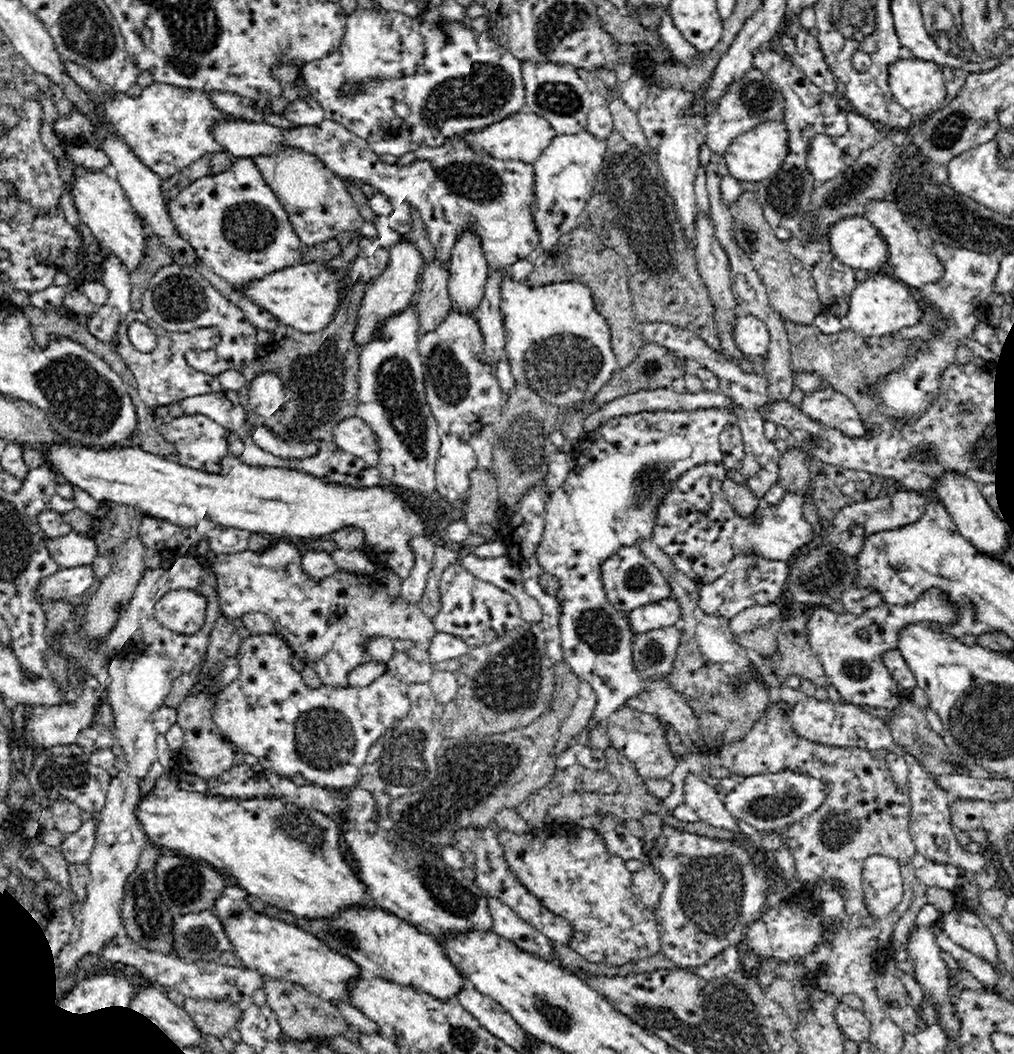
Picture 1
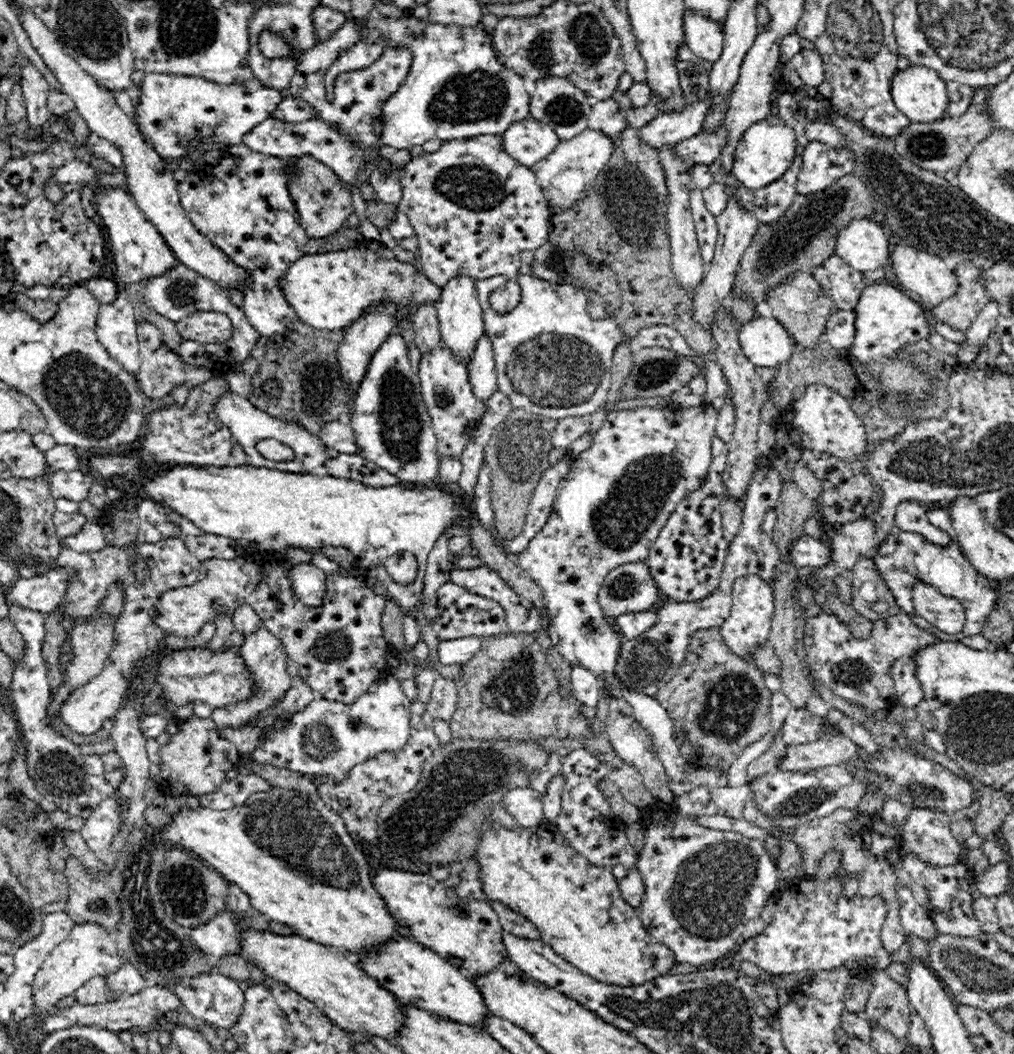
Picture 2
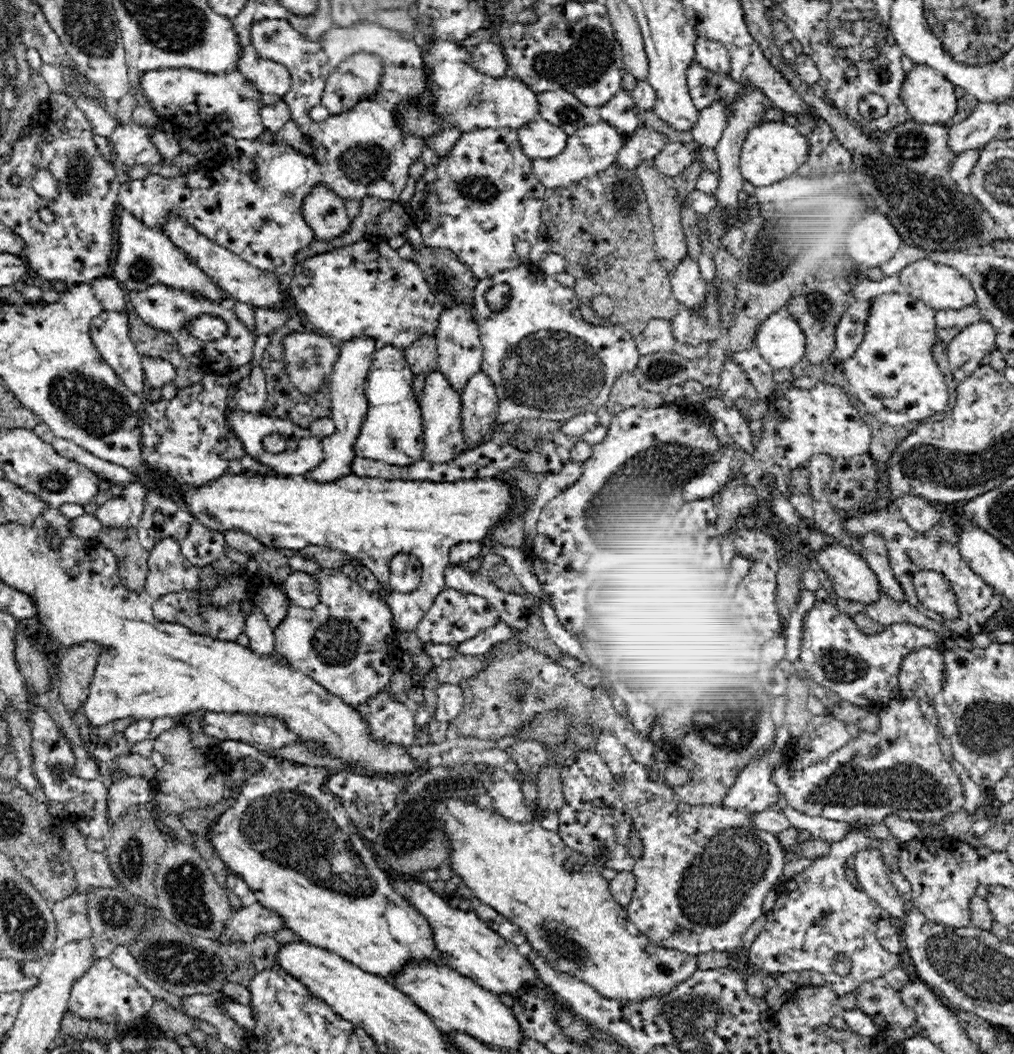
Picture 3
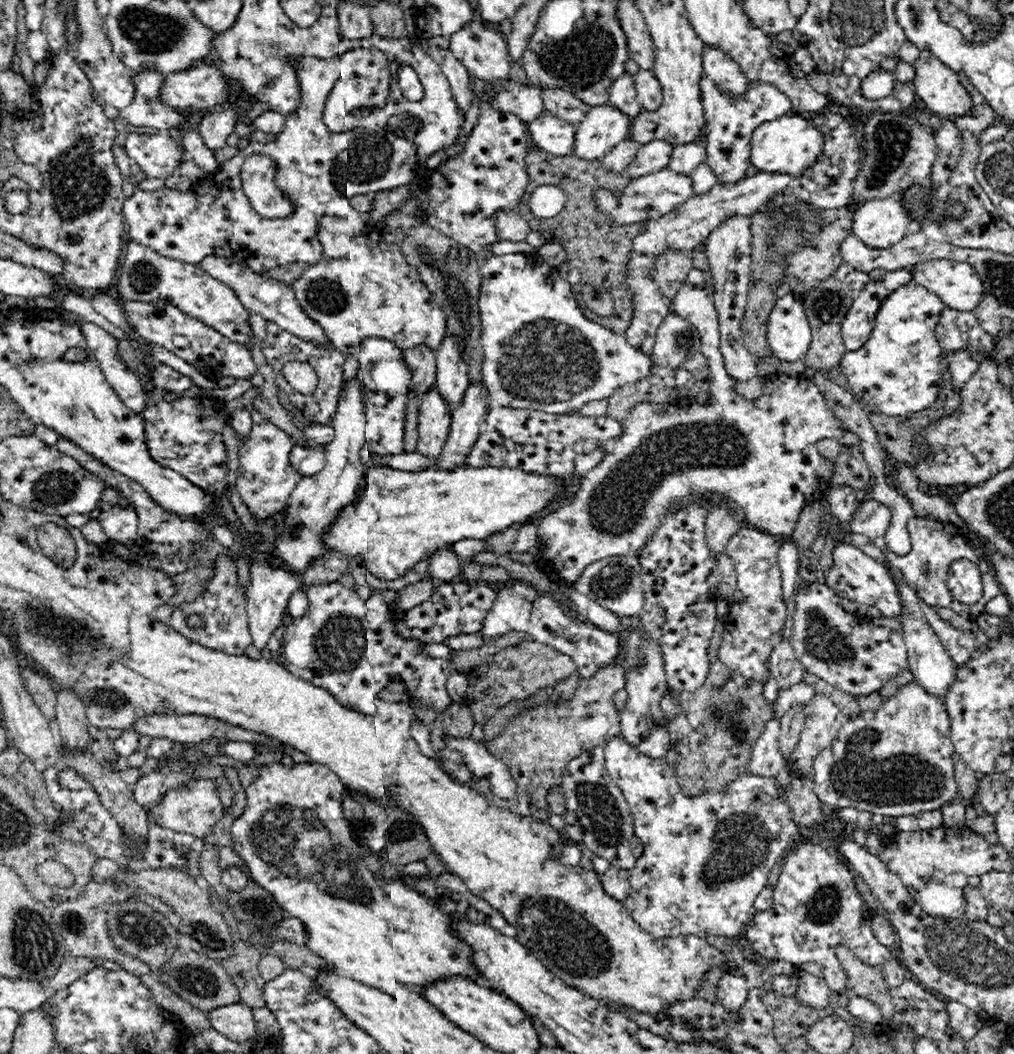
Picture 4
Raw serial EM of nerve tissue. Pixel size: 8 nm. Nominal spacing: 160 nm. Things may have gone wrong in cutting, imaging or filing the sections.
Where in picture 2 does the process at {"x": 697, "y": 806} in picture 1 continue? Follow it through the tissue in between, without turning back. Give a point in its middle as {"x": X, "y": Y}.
{"x": 609, "y": 511}

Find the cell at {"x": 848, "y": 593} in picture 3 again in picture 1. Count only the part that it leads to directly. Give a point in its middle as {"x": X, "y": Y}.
{"x": 697, "y": 526}

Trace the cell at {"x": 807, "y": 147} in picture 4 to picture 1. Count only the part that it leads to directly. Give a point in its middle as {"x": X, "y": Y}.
{"x": 753, "y": 156}

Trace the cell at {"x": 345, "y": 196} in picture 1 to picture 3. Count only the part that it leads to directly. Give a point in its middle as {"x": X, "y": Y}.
{"x": 326, "y": 213}

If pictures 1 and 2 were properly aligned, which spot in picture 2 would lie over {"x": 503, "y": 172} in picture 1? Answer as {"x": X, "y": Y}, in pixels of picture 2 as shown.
{"x": 499, "y": 179}

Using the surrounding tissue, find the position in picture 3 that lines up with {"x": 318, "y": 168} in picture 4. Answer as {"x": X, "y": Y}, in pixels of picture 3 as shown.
{"x": 317, "y": 159}

